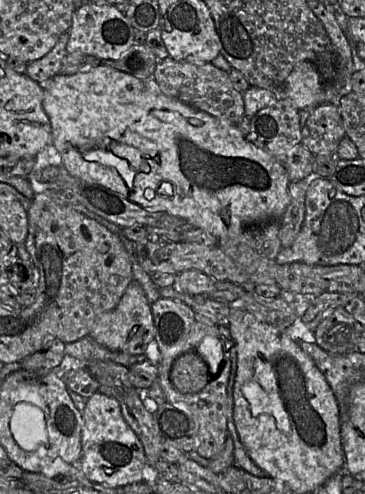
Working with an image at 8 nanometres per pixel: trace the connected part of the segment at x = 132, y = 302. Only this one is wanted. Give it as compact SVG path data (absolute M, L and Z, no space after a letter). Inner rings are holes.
M133 279L129 283L117 306L99 316L89 336L100 345L113 351L130 355L145 353L147 346L155 337L155 326L151 304L139 282Z

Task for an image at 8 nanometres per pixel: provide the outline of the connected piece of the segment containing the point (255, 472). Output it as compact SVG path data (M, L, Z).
M237 361L234 367L231 365L231 373L228 381L227 387L227 424L228 424L228 431L231 435L233 444L234 444L234 466L237 466L246 472L249 472L251 475L255 477L269 477L267 473L262 470L258 465L254 463L254 461L248 455L245 447L243 446L242 442L240 441L234 418L233 418L233 386L236 377L237 371Z

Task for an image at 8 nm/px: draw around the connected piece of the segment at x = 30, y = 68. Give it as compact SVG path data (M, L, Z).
M69 31L63 33L48 54L27 64L26 75L44 87L53 77L60 74L62 61L68 54L69 39Z

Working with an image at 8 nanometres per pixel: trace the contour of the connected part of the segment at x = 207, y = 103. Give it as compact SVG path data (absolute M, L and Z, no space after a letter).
M169 56L158 61L153 78L165 95L230 124L236 125L244 116L243 93L235 89L229 78L229 73L213 66L211 63L177 62Z

